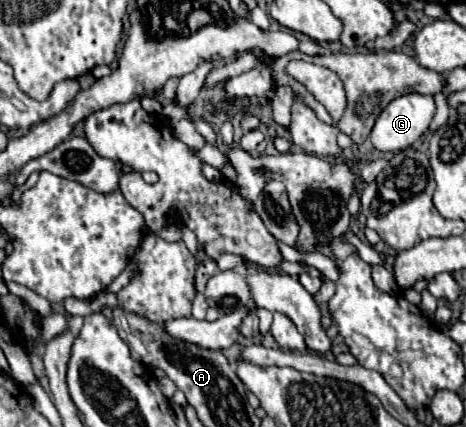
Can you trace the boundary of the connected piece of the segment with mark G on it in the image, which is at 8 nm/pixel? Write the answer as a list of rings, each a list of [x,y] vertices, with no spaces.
[[[406,94],[400,96],[396,100],[392,100],[384,112],[378,116],[374,130],[370,134],[370,140],[374,144],[374,148],[382,150],[382,152],[402,152],[412,148],[414,142],[418,142],[422,138],[422,134],[428,132],[428,126],[434,118],[436,106],[434,106],[434,98],[432,96],[422,96],[422,94]]]

